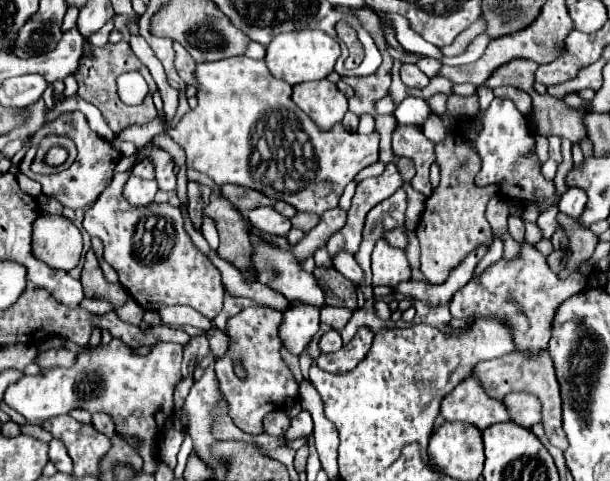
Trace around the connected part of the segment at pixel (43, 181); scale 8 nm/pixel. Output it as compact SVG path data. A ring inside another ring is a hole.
M65 112L65 114L61 114L55 122L43 126L41 130L37 130L37 132L33 134L33 138L31 138L31 148L27 150L25 158L21 160L19 170L21 170L23 174L27 174L31 180L37 180L37 182L43 186L43 194L45 194L45 196L55 198L57 202L61 202L63 206L67 206L67 208L71 208L71 210L79 210L79 208L93 206L93 204L97 202L99 194L111 184L111 180L113 180L113 170L115 170L119 158L121 158L121 154L119 154L105 138L101 138L99 134L95 134L95 132L89 128L89 122L87 122L85 114L81 114L81 112ZM49 134L59 134L59 136L71 138L71 140L75 142L79 154L77 154L75 162L73 162L67 170L63 170L63 172L57 172L57 174L51 174L51 176L33 174L29 166L31 166L31 162L33 162L33 158L35 158L35 152L37 152L39 142L41 142L45 136L49 136Z

